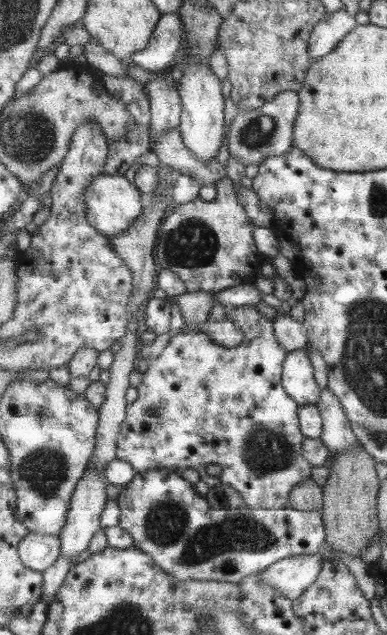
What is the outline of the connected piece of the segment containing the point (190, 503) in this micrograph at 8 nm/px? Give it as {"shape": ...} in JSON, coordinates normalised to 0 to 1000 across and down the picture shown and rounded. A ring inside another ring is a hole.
{"shape":[[[408,739],[403,742],[382,742],[372,746],[354,746],[331,765],[315,769],[300,789],[313,805],[310,828],[320,830],[346,846],[349,861],[380,869],[401,882],[401,887],[411,890],[411,894],[421,894],[460,913],[561,913],[618,920],[628,910],[649,904],[669,904],[669,901],[685,899],[698,893],[700,888],[734,879],[780,876],[786,872],[822,872],[837,857],[845,857],[845,830],[835,820],[835,808],[822,803],[817,806],[778,805],[775,802],[760,802],[755,797],[729,802],[649,802],[641,797],[620,798],[615,803],[556,802],[545,798],[532,781],[519,783],[501,770],[501,764],[475,756],[455,742],[437,745],[426,739]]]}

